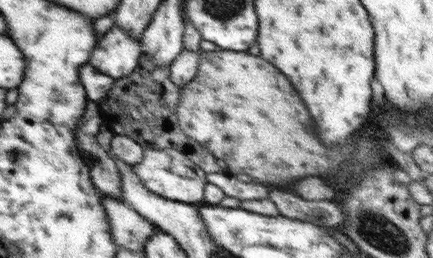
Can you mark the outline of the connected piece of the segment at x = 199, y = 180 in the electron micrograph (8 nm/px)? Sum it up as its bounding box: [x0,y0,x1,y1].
[132,148,208,204]

